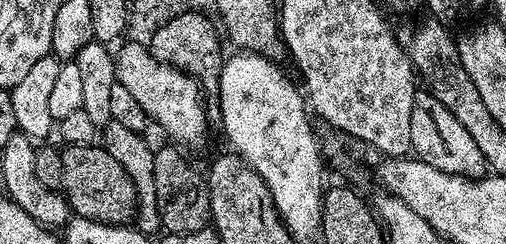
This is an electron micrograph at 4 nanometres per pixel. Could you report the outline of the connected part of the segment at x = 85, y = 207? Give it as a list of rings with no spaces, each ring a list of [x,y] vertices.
[[[102,145],[89,147],[67,146],[62,151],[63,185],[66,200],[70,203],[71,212],[79,219],[130,225],[135,222],[138,213],[138,194],[132,177],[124,173],[124,165],[116,161]]]

